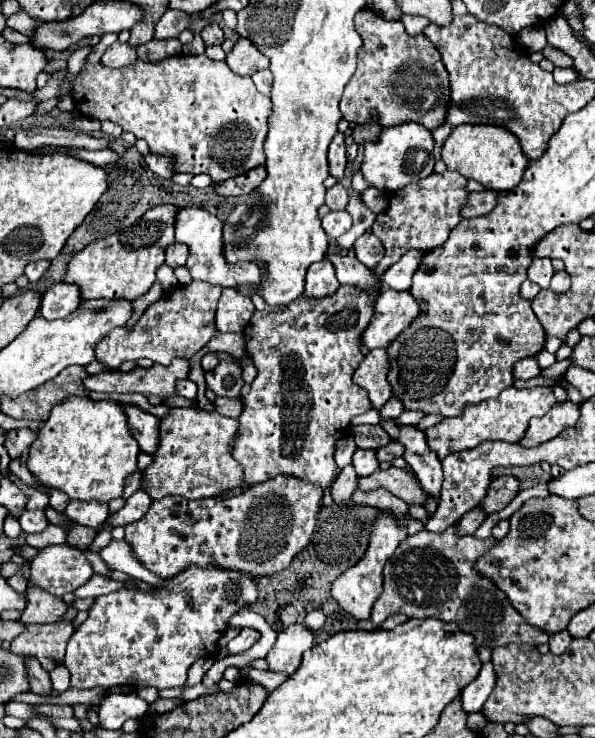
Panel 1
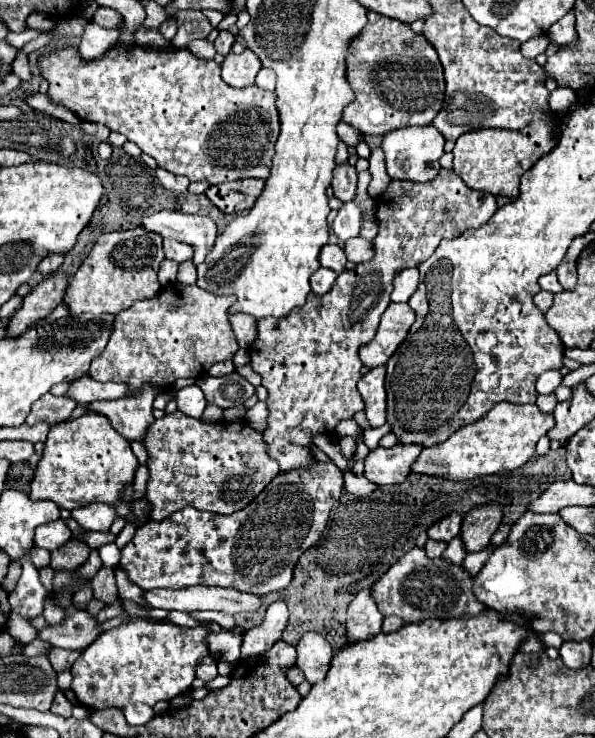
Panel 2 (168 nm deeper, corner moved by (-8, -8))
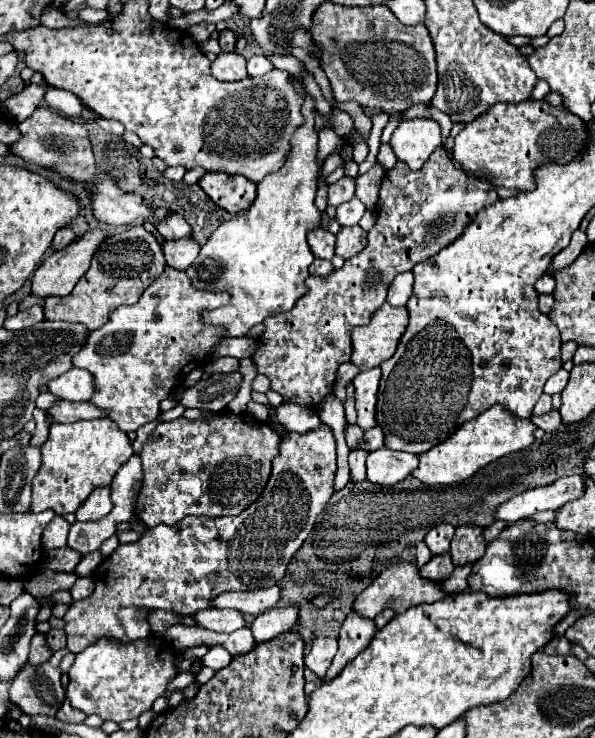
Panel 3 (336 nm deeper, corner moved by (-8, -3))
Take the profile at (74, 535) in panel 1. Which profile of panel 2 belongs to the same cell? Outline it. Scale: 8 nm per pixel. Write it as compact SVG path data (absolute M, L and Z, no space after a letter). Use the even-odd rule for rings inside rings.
M70 539L66 545L52 551L50 567L52 569L70 569L72 571L72 569L78 569L80 565L84 565L88 555L90 555L90 547L86 543Z

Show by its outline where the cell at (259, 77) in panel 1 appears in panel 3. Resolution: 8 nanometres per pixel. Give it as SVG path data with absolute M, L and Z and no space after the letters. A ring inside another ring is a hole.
M252 56L246 60L246 70L248 70L248 76L264 76L266 72L270 72L274 66L268 58L264 56Z

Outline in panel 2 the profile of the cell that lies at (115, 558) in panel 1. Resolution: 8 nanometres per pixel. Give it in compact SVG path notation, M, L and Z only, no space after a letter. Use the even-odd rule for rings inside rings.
M194 611L190 613L198 621L212 621L219 624L223 629L228 631L237 624L232 615L217 611Z

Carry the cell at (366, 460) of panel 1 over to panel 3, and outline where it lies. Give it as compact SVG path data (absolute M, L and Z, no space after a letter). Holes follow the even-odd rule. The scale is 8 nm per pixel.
M388 448L370 452L366 460L368 480L374 484L386 484L386 486L404 480L416 466L418 466L418 456L388 450Z

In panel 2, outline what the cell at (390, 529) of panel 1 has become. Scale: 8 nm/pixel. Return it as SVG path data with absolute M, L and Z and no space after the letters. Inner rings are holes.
M372 587L358 591L358 595L348 607L348 619L346 619L348 641L354 643L378 635L382 631L382 619L384 617L378 611L378 605L372 597Z

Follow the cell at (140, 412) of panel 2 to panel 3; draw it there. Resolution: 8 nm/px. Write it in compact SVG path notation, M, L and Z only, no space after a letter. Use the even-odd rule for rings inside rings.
M58 400L54 406L50 406L50 412L46 414L52 418L52 422L62 422L62 424L106 416L103 410L96 408L90 402L70 402L70 400Z

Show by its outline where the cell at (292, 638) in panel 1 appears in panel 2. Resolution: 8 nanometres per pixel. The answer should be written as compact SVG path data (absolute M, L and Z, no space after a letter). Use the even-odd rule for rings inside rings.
M308 631L302 635L302 639L296 645L296 667L302 669L308 683L316 683L324 679L330 659L332 659L332 647L330 643L314 631Z

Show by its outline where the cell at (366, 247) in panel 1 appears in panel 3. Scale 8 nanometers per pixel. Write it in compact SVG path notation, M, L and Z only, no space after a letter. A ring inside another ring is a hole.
M360 226L340 228L336 234L336 254L344 260L356 256L366 246L366 232Z

